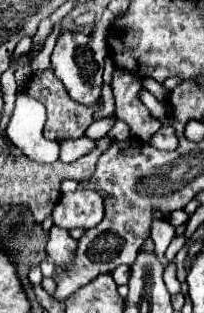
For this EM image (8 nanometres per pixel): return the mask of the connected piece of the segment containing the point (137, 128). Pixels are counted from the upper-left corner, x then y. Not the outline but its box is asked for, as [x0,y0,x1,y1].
[111,70,161,142]

